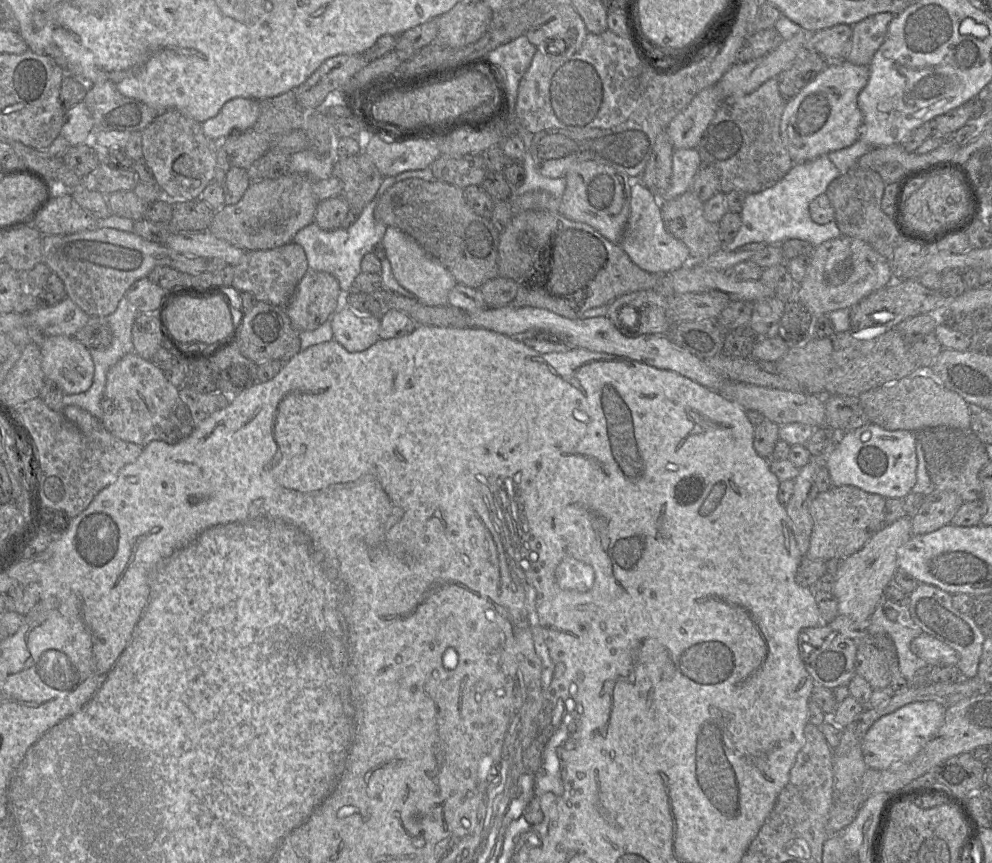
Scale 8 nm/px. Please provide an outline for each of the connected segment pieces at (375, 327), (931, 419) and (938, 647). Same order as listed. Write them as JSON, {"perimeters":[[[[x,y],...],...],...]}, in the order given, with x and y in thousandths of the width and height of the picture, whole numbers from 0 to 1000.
{"perimeters":[[[[347,351],[333,372],[336,393],[352,408],[369,406],[383,393],[383,367],[362,364]]],[[[924,431],[866,459],[876,489],[896,498],[923,501],[934,495],[979,497],[978,469],[964,454],[951,447],[934,431]]],[[[932,732],[918,743],[917,753],[939,772],[964,772],[967,766],[962,752]]]]}

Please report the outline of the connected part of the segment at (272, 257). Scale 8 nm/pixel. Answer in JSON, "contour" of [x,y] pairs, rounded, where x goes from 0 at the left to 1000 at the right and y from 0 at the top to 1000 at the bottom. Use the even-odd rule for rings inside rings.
{"contour":[[[293,279],[271,290],[248,291],[235,312],[235,333],[243,338],[252,338],[260,350],[287,357],[300,328],[310,315],[310,302],[306,289]]]}

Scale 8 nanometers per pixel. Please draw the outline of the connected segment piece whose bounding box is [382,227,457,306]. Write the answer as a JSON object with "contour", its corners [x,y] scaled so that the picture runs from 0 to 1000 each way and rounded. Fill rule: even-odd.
{"contour":[[[390,263],[385,283],[389,291],[395,316],[401,328],[419,342],[430,355],[449,355],[452,342],[461,329],[457,319],[439,299],[434,298],[413,272],[398,263]]]}

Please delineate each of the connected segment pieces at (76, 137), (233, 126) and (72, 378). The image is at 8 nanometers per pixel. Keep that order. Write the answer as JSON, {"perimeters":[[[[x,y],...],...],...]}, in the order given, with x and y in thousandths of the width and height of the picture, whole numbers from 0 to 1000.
{"perimeters":[[[[82,117],[67,127],[60,156],[72,169],[89,166],[94,145],[93,133],[85,117]]],[[[235,114],[225,122],[217,136],[203,143],[204,149],[209,160],[222,166],[234,154],[255,147],[261,130],[260,116]]],[[[47,389],[40,404],[45,439],[54,441],[65,458],[84,455],[92,448],[94,415],[74,389]]]]}

